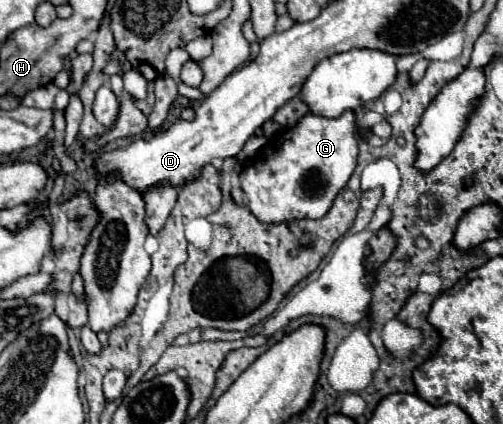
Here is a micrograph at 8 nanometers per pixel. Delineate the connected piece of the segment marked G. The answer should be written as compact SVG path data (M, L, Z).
M353 110L339 118L305 114L301 122L269 140L269 144L239 174L241 190L251 214L265 224L301 218L323 218L335 196L345 188L357 166L357 126Z

